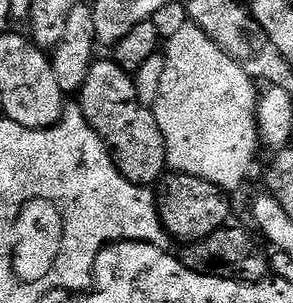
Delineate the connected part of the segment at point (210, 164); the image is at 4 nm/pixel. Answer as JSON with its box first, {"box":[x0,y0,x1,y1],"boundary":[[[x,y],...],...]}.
{"box":[151,22,259,194],"boundary":[[[192,22],[186,23],[186,25],[186,28],[179,29],[170,40],[168,37],[167,43],[164,45],[163,55],[165,57],[165,69],[163,70],[163,83],[159,86],[157,101],[151,105],[155,118],[159,122],[159,130],[165,139],[165,162],[173,172],[182,172],[188,176],[203,178],[207,182],[214,184],[217,188],[220,188],[222,192],[233,194],[236,188],[244,186],[245,179],[249,176],[249,167],[252,166],[253,159],[257,156],[257,148],[259,149],[259,133],[257,130],[259,88],[255,81],[250,78],[218,44],[213,42],[201,28]]]}

